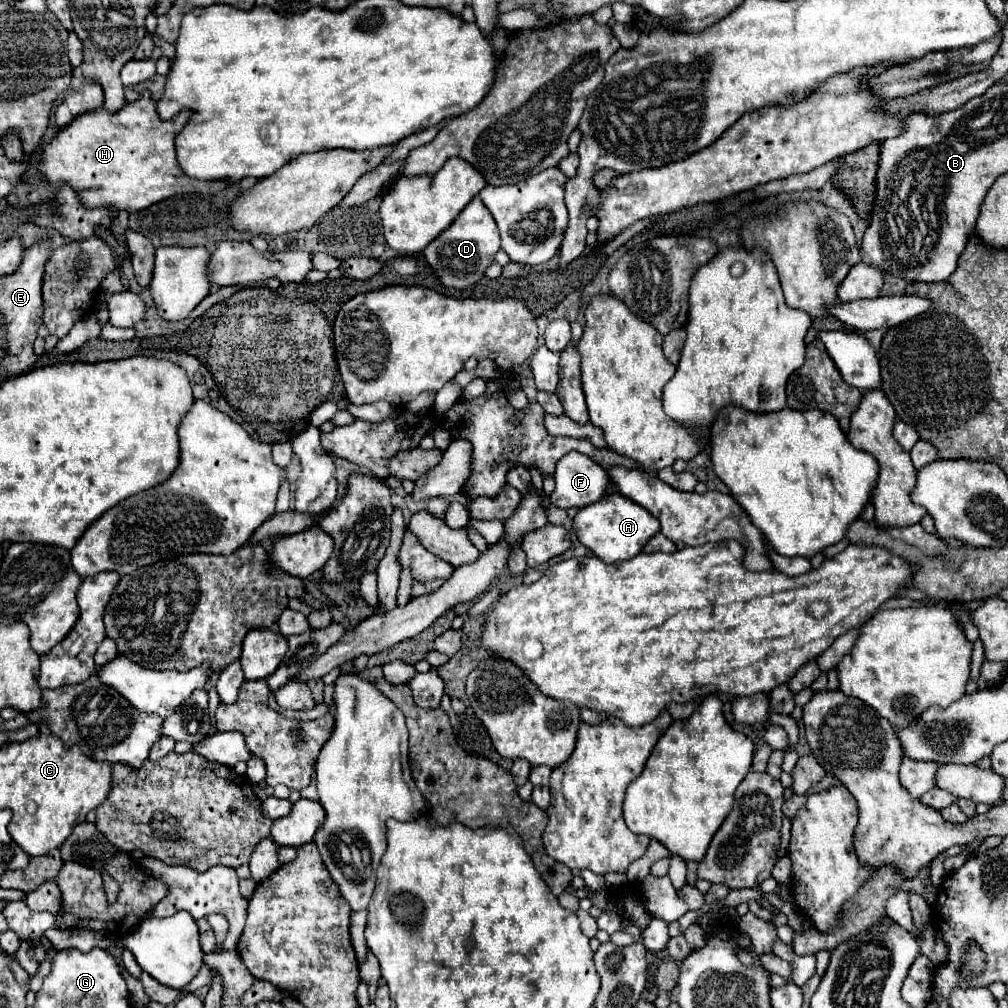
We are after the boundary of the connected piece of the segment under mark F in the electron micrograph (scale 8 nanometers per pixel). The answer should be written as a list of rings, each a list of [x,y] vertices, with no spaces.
[[[571,450],[557,462],[555,490],[549,500],[557,508],[583,508],[597,502],[609,484],[609,474],[585,454]]]

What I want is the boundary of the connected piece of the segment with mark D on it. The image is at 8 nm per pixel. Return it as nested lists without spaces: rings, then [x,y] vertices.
[[[475,196],[461,210],[455,222],[443,234],[439,234],[439,238],[435,238],[435,242],[431,242],[427,250],[423,250],[423,254],[427,264],[433,268],[435,274],[439,274],[441,282],[447,288],[465,290],[481,280],[487,266],[493,262],[497,250],[499,250],[499,232],[495,230],[495,220],[491,218],[487,206],[483,206],[483,202],[479,202],[479,198]]]

